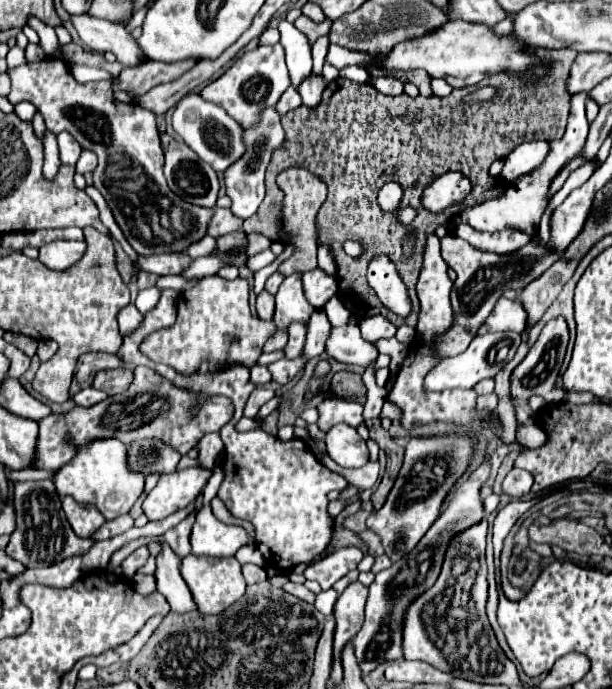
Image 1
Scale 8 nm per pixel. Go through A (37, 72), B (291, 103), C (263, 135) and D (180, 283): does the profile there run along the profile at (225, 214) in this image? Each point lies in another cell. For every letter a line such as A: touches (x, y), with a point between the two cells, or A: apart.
A: touches (209, 221)
B: apart
C: touches (236, 215)
D: apart

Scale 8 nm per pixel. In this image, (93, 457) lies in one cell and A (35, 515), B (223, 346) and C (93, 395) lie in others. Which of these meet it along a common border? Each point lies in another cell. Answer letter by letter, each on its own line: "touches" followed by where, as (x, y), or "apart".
A: touches (55, 489)
B: apart
C: apart

